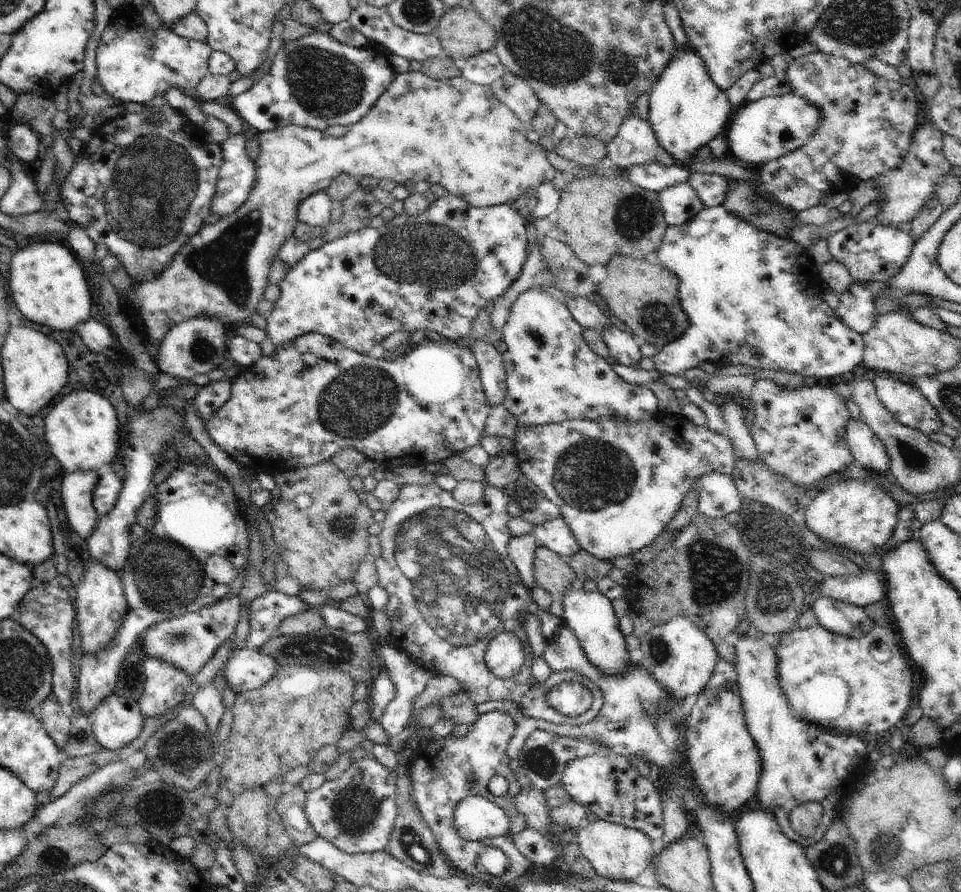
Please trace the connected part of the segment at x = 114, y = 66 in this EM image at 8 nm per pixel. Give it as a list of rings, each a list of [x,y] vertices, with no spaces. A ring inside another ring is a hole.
[[[124,4],[113,10],[109,23],[96,48],[97,78],[116,102],[145,104],[156,96],[164,96],[170,86],[193,93],[208,74],[208,58],[212,47],[200,40],[186,40],[171,27],[150,29],[141,14]]]

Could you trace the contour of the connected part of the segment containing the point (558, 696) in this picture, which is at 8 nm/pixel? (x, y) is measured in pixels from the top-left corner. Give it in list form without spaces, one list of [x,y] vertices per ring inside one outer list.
[[[563,681],[562,684],[554,686],[546,694],[546,702],[558,710],[560,714],[570,717],[577,717],[584,714],[593,703],[593,696],[590,690],[586,690],[583,684],[578,682]]]

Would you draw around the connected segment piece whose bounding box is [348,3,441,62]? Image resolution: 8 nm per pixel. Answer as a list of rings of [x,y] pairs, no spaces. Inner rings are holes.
[[[360,3],[358,7],[353,9],[350,18],[350,24],[366,36],[373,45],[382,44],[390,53],[397,54],[406,58],[409,62],[418,60],[418,62],[428,60],[440,54],[441,44],[434,32],[426,35],[422,33],[414,33],[398,26],[392,17],[386,12],[386,7],[376,8],[375,6]]]

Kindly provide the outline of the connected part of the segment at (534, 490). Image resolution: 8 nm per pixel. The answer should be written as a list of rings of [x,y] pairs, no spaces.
[[[522,474],[505,486],[504,491],[509,498],[510,518],[522,518],[536,526],[561,516],[559,506],[548,500],[544,492]]]

